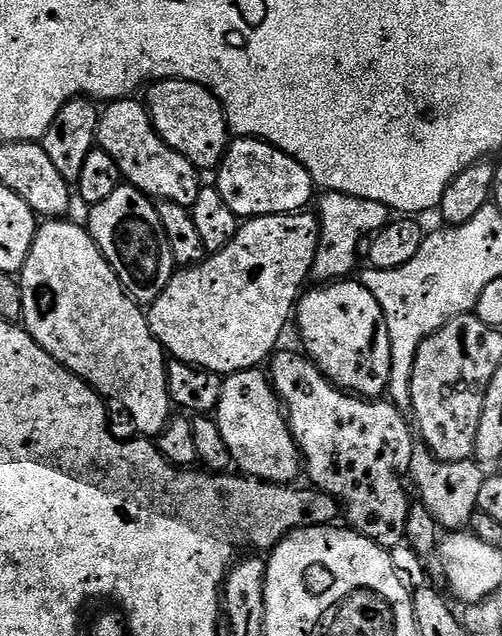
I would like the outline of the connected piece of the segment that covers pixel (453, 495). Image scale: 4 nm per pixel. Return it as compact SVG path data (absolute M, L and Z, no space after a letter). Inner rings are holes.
M423 443L412 446L412 458L410 459L410 481L416 484L420 492L418 501L425 505L426 510L433 516L437 525L448 531L460 531L471 522L478 512L478 491L482 487L486 473L475 460L459 461L458 463L446 463L436 458Z

